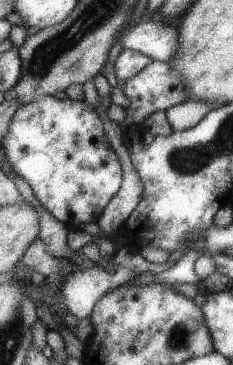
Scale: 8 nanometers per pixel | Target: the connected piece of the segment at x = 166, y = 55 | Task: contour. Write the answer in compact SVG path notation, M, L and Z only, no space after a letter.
M140 22L120 38L122 48L144 52L154 60L169 62L180 47L176 23Z

